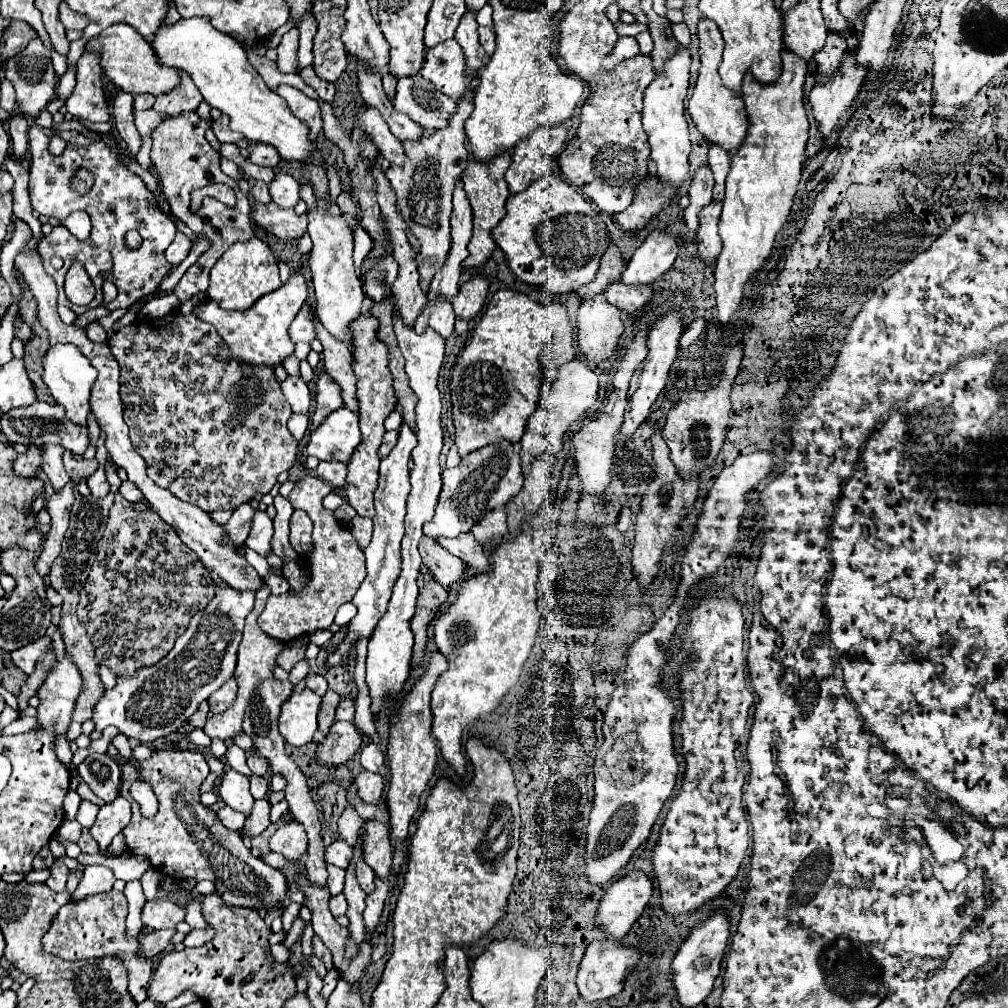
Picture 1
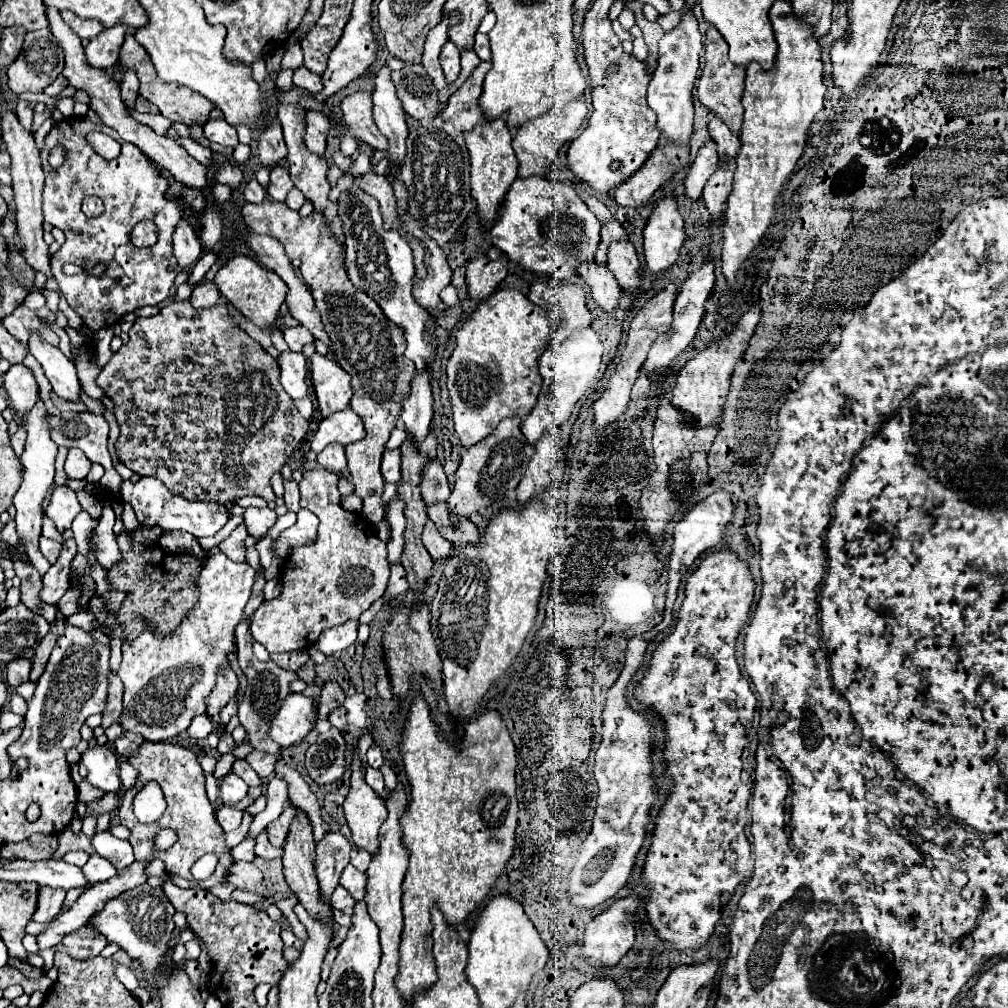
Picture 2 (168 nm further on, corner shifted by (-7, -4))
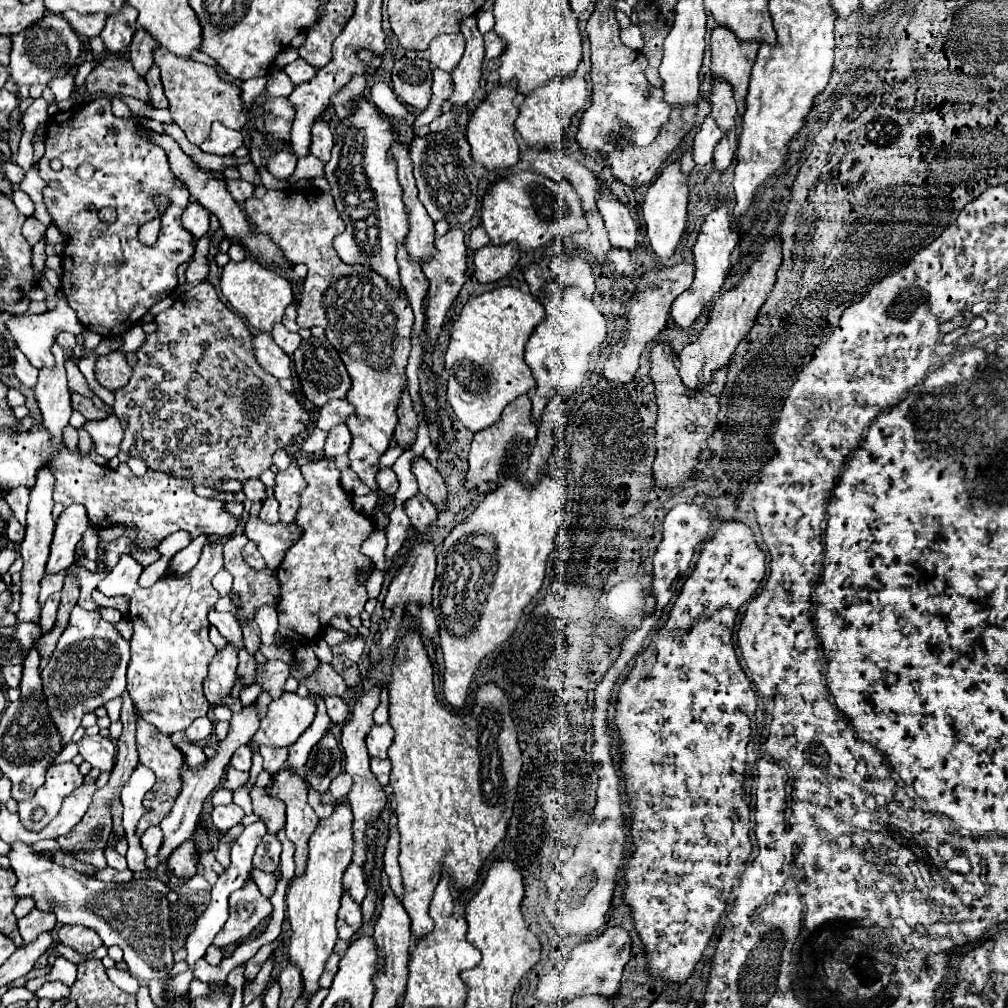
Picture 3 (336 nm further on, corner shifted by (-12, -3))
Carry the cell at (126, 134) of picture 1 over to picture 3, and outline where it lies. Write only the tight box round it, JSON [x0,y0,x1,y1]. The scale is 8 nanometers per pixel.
[130,29,158,77]

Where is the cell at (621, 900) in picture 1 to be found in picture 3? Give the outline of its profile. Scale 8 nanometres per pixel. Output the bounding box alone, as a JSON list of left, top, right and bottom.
[534,927,632,1003]

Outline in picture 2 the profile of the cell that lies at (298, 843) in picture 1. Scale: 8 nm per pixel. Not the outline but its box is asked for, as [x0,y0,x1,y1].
[267,806,297,848]

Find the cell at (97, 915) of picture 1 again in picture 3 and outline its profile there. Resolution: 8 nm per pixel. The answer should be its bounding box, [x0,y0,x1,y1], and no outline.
[58,925,102,955]

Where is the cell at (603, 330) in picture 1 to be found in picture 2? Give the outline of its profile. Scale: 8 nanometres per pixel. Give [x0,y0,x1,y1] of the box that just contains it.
[579,262,621,314]

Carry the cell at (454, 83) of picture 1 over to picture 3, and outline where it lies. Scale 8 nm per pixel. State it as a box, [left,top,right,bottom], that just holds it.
[430,33,464,73]

